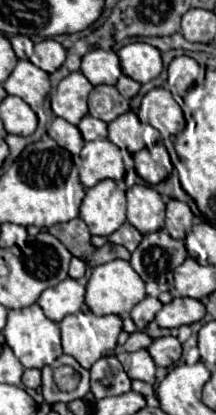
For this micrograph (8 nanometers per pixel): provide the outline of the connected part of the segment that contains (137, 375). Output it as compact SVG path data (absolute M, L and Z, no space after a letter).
M138 350L138 352L118 352L116 358L122 362L122 366L124 366L126 374L130 376L130 380L144 380L148 384L154 384L156 364L148 356L146 350Z

